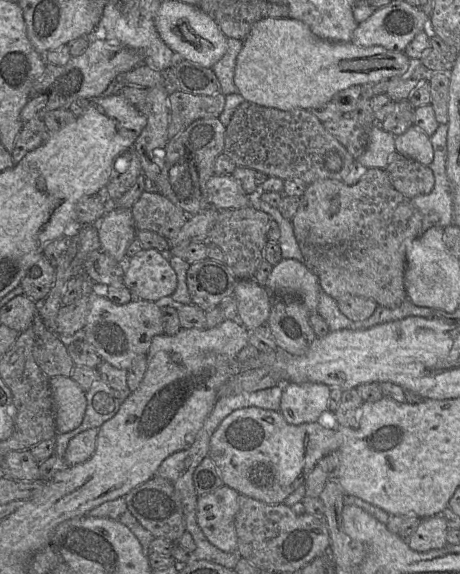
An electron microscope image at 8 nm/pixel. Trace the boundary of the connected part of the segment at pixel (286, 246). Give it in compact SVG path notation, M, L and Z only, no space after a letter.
M258 196L253 198L251 205L267 213L271 219L277 222L280 229L280 238L278 240L278 244L281 248L282 258L294 259L304 263L304 257L295 238L291 220L284 218L277 208L273 208L270 205L264 203L259 199Z

